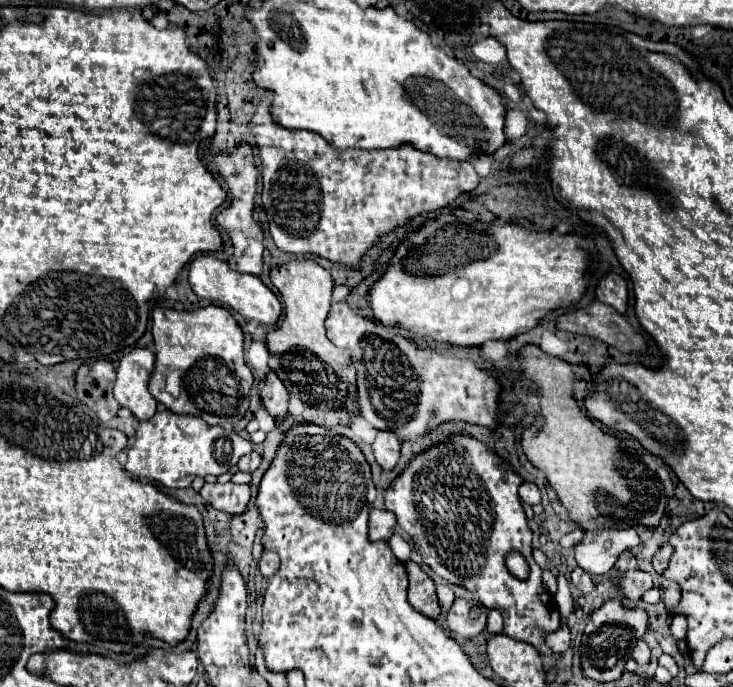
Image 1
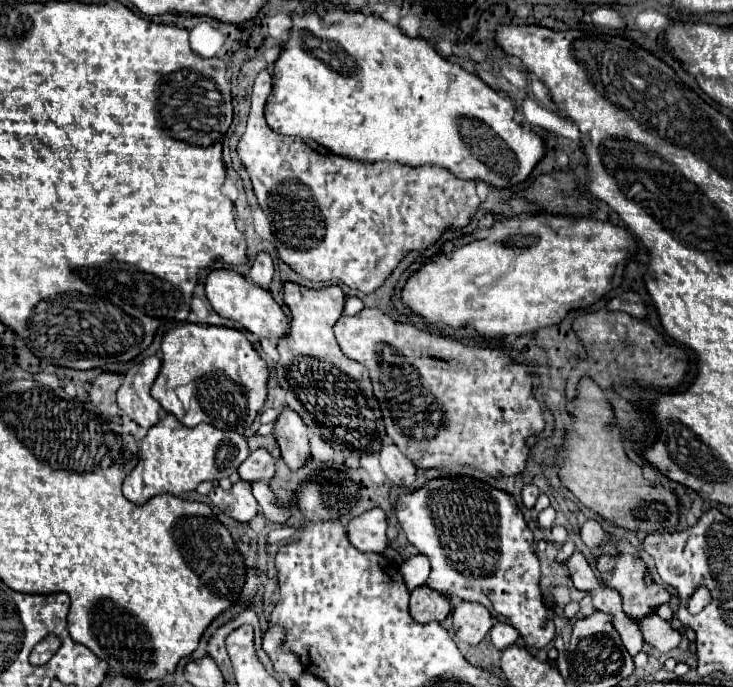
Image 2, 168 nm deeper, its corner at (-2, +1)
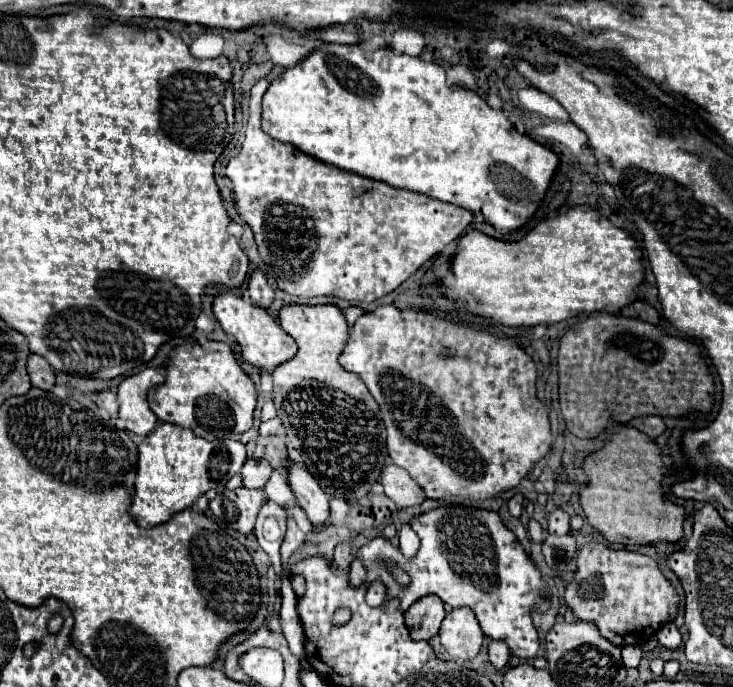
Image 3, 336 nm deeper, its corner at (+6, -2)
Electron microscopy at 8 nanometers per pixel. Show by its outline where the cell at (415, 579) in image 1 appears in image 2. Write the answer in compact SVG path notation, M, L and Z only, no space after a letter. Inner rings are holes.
M417 586L411 590L411 616L421 622L441 622L451 612L451 606L443 594L437 590L431 590L429 586Z

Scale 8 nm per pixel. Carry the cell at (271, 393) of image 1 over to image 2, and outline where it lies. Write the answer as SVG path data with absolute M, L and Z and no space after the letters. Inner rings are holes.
M283 406L275 420L275 438L281 448L281 458L285 460L285 464L291 470L303 466L303 462L309 456L309 438L301 416L289 406Z

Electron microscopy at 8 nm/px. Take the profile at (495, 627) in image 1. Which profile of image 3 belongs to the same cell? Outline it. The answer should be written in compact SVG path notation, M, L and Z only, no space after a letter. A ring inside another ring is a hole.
M491 641L489 645L489 661L495 665L495 669L503 669L509 661L509 649L503 641Z

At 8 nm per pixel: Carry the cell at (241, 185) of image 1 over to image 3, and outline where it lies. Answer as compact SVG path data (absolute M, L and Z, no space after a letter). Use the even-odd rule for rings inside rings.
M257 269L253 271L253 275L249 277L249 287L247 287L247 293L251 297L251 301L257 305L257 307L263 307L263 309L269 309L273 299L275 299L275 291L269 287L265 275Z

